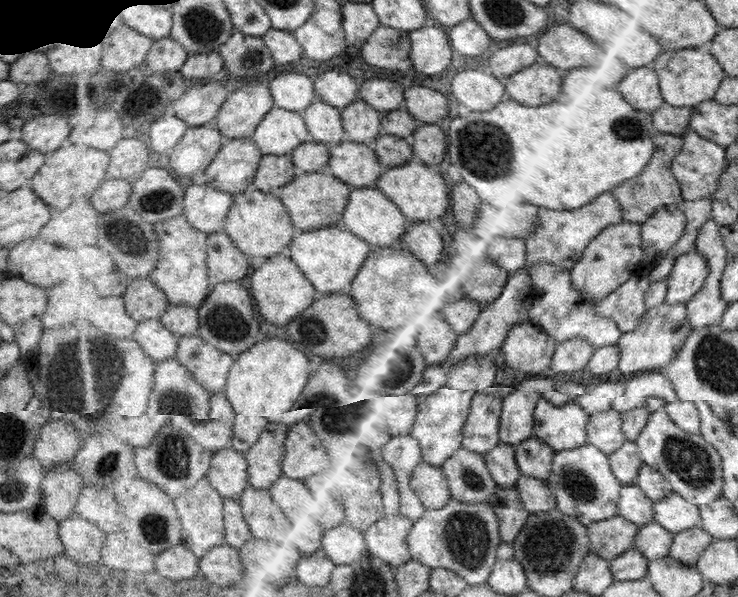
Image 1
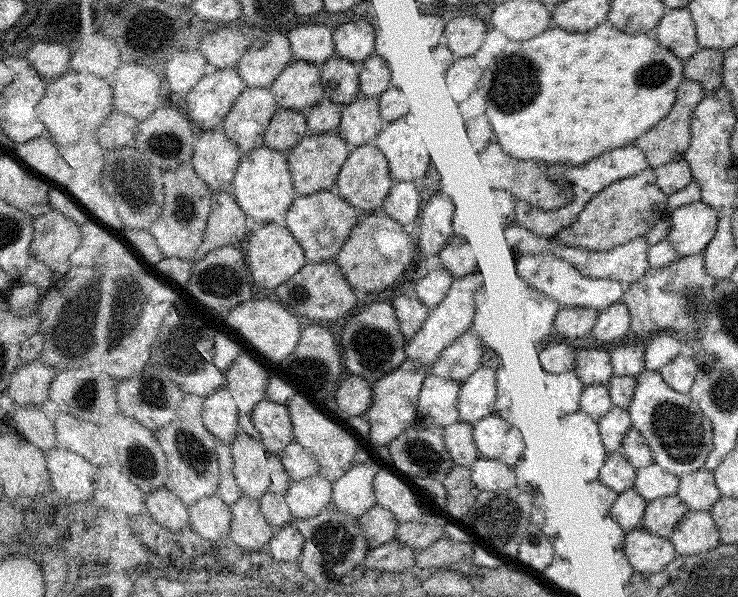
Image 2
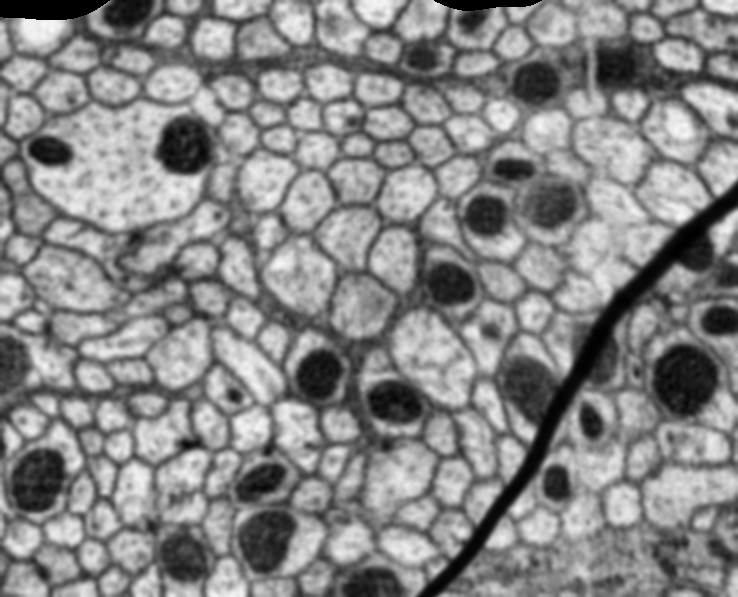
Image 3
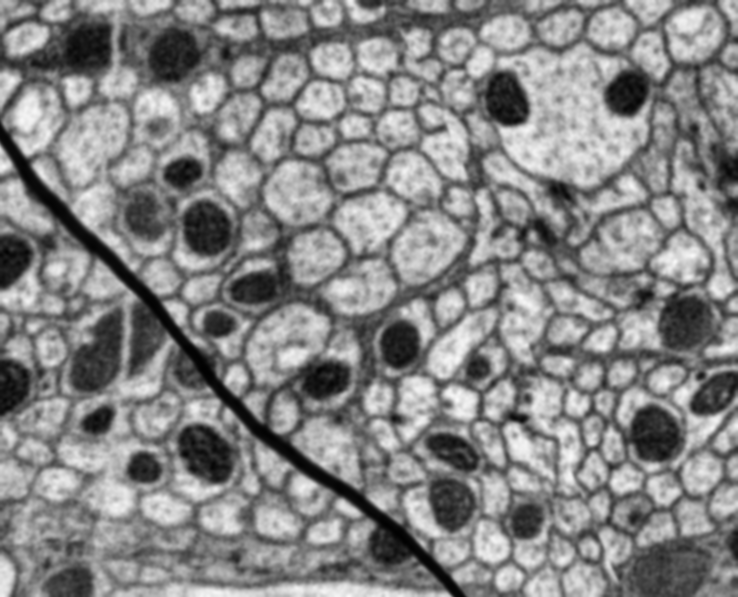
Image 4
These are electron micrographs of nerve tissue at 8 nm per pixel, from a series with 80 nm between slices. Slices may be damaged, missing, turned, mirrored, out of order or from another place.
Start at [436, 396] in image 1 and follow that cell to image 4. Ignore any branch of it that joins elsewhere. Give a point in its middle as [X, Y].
[420, 407]

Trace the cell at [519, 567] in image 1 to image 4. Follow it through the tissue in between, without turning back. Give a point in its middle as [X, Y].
[492, 543]

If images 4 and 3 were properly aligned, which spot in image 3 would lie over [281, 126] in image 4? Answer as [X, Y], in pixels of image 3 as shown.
[424, 142]

